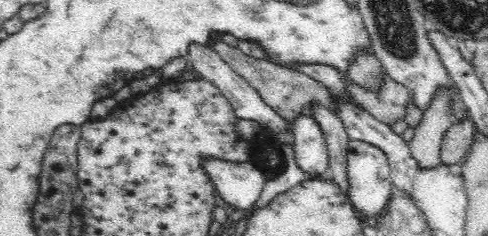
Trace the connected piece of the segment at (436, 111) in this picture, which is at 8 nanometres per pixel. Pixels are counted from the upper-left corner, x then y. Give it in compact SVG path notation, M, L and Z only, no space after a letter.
M455 85L440 90L429 105L421 125L415 127L415 137L408 142L413 158L426 171L443 167L442 143L451 127L468 117L463 107L459 87Z

